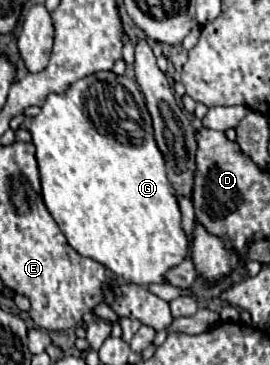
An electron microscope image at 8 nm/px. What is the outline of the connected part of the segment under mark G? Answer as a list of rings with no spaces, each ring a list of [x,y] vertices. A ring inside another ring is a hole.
[[[112,71],[82,77],[62,95],[52,93],[46,97],[40,113],[32,119],[30,133],[40,167],[44,205],[66,235],[70,247],[80,255],[102,263],[118,277],[124,277],[124,281],[136,285],[164,283],[166,271],[180,265],[188,255],[188,239],[180,227],[178,201],[168,183],[164,157],[156,147],[152,121],[138,83]],[[120,97],[126,97],[130,115],[124,113],[126,107],[118,103]]]

